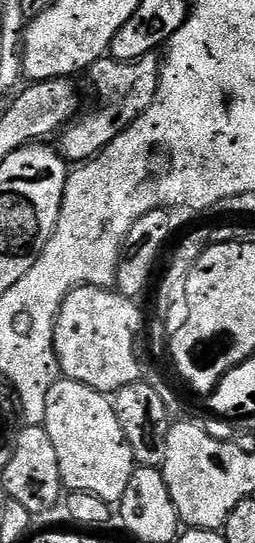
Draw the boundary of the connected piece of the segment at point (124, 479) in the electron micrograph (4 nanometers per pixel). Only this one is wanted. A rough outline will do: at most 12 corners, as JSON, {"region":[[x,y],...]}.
{"region":[[61,377],[43,427],[61,483],[119,503],[138,463],[113,399]]}

